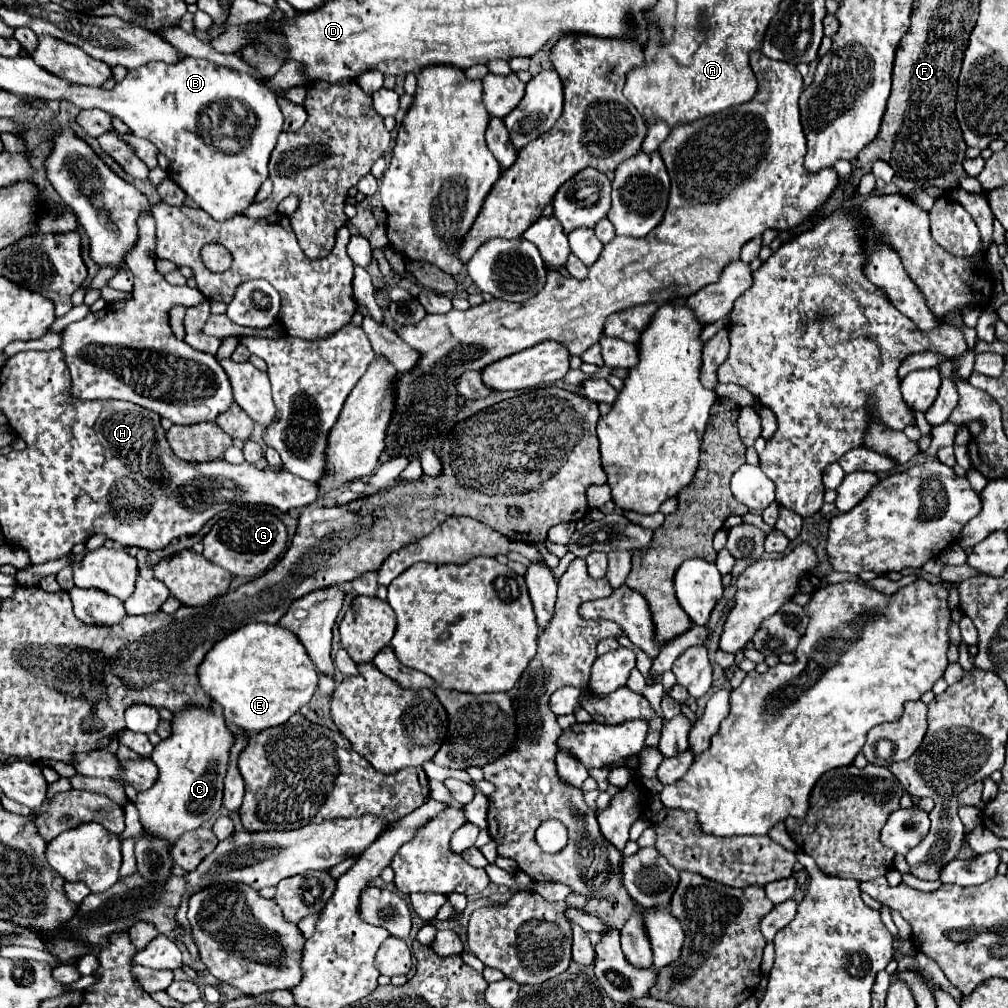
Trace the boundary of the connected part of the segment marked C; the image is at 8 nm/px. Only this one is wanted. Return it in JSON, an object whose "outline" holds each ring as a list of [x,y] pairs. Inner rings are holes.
{"outline":[[[187,706],[173,714],[171,736],[161,740],[151,752],[159,776],[149,790],[137,794],[135,802],[147,834],[175,844],[183,832],[195,830],[215,818],[221,808],[231,744],[235,744],[235,734],[229,730],[225,718],[217,716],[213,708]]]}

